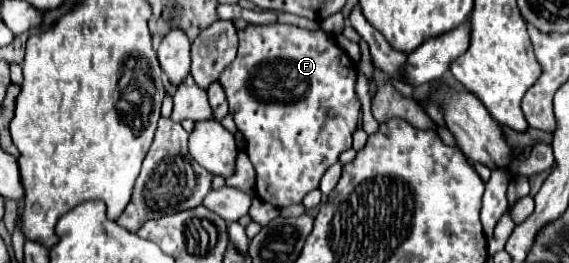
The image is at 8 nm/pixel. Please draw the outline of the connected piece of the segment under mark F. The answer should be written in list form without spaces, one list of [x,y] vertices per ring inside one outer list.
[[[271,23],[271,25],[247,25],[243,31],[239,31],[239,51],[237,57],[231,61],[231,65],[227,65],[227,69],[221,73],[219,83],[227,95],[227,103],[229,103],[229,111],[235,119],[237,129],[243,133],[245,137],[245,153],[249,155],[255,171],[257,171],[257,183],[255,183],[255,191],[257,197],[261,201],[271,203],[277,209],[301,203],[303,197],[319,187],[319,179],[321,175],[327,171],[327,167],[331,167],[339,153],[351,147],[351,135],[357,129],[357,119],[359,119],[359,109],[361,103],[355,95],[355,79],[357,79],[357,71],[355,71],[355,63],[349,59],[349,55],[337,45],[335,37],[329,37],[323,29],[317,31],[309,31],[309,29],[299,29],[293,25],[279,25],[279,23]]]

